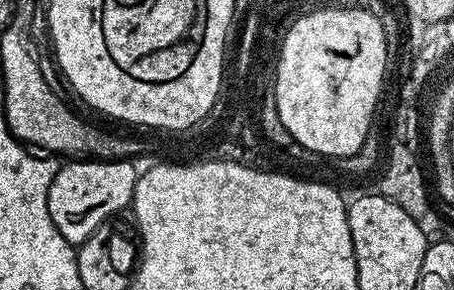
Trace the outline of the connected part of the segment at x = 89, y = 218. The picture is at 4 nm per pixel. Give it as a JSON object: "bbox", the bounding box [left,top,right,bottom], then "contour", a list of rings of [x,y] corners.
{"bbox":[49,160,137,244],"contour":[[[71,160],[60,165],[49,188],[49,216],[72,244],[85,241],[97,227],[104,225],[118,210],[132,205],[135,196],[137,170],[127,160]]]}

